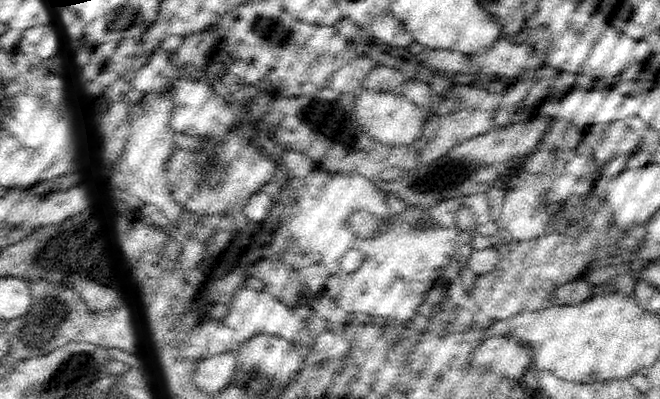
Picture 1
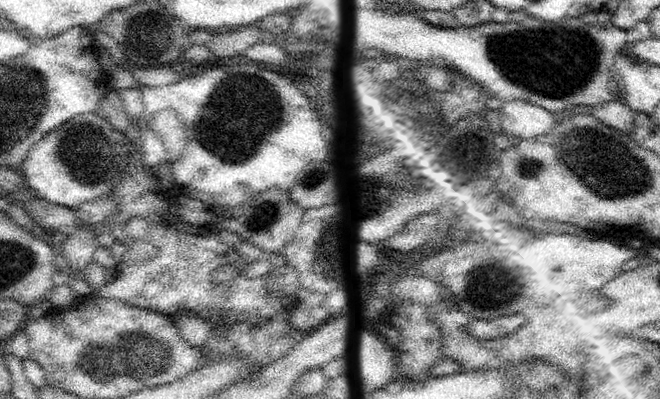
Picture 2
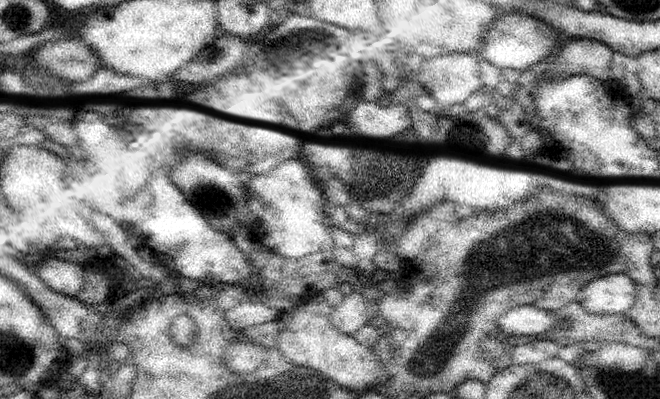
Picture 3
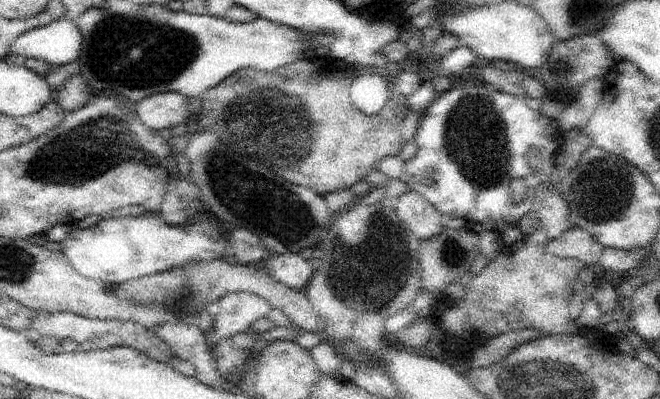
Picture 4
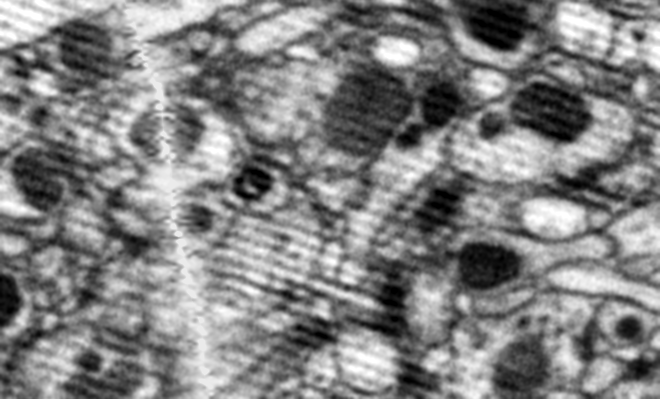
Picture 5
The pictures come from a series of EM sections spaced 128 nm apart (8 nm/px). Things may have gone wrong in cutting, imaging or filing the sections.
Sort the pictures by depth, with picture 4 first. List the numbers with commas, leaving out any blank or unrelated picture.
4, 2, 5, 3, 1

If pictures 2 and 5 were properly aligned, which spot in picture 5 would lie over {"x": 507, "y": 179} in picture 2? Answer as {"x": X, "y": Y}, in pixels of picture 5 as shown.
{"x": 472, "y": 144}

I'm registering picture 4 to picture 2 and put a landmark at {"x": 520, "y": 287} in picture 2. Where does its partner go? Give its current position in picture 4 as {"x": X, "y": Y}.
{"x": 146, "y": 294}

